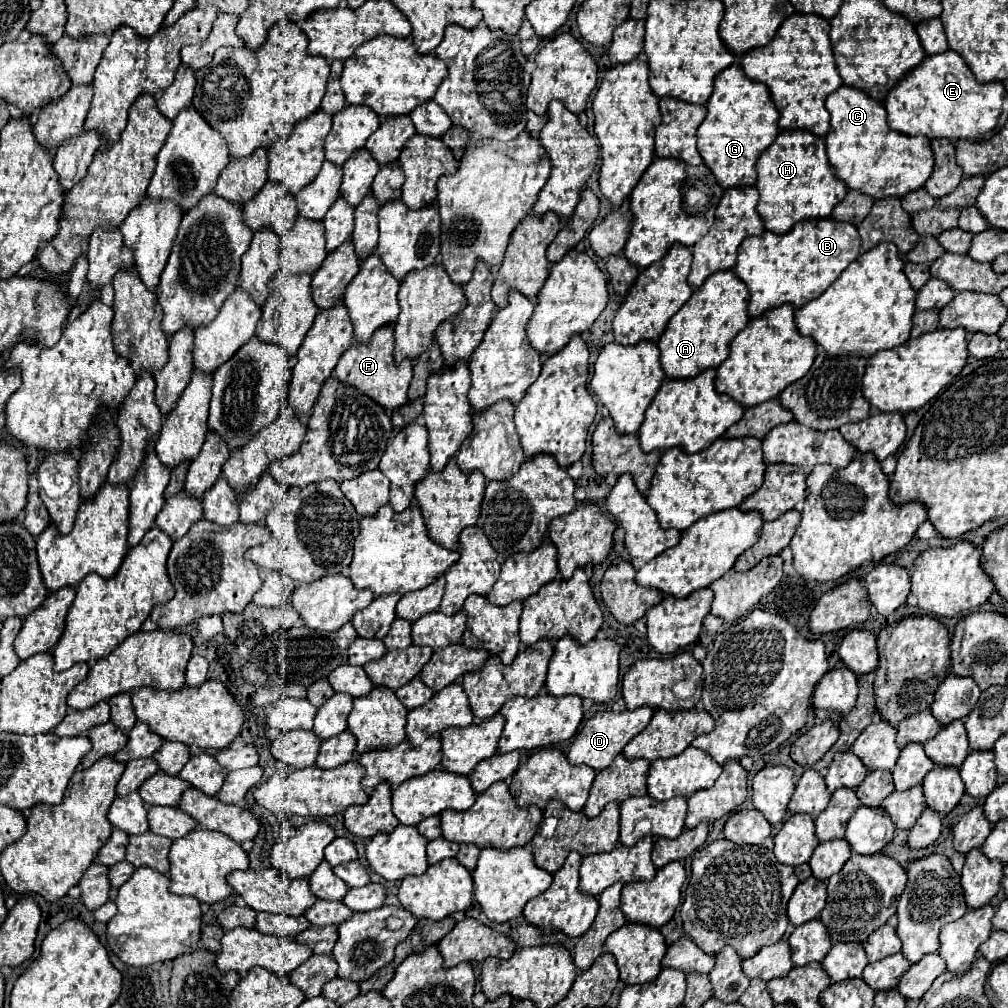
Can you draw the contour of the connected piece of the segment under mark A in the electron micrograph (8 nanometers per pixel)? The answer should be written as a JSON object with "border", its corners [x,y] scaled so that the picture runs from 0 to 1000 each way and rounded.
{"border":[[[727,268],[709,270],[699,278],[695,286],[678,302],[678,306],[664,317],[652,343],[656,347],[656,361],[664,377],[684,377],[697,367],[711,365],[723,353],[723,343],[731,329],[735,329],[741,319],[743,290],[735,278],[731,278]]]}

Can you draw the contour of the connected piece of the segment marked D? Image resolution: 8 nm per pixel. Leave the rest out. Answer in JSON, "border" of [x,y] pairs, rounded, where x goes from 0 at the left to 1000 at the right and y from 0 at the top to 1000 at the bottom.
{"border":[[[636,700],[632,704],[620,704],[616,708],[610,708],[610,706],[592,706],[588,712],[584,712],[580,716],[580,720],[574,724],[574,728],[570,730],[564,746],[563,746],[563,754],[564,758],[568,760],[574,760],[574,758],[580,758],[580,760],[586,760],[590,766],[596,766],[600,762],[604,762],[604,758],[608,756],[608,752],[612,748],[616,748],[618,740],[630,732],[634,726],[638,726],[644,718],[648,710],[648,704],[642,702],[642,700]]]}

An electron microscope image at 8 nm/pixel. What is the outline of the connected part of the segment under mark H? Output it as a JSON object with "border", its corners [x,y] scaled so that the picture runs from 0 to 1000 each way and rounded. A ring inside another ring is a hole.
{"border":[[[775,131],[771,139],[751,159],[753,202],[751,212],[759,228],[769,232],[783,230],[795,218],[822,216],[824,208],[838,196],[840,187],[824,171],[818,139],[803,131]]]}

